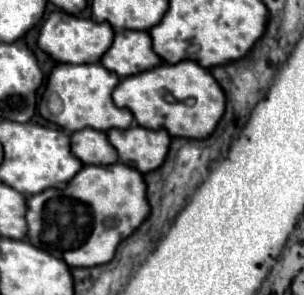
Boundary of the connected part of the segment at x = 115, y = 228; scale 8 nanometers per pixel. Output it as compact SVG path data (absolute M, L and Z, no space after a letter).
M126 164L84 166L66 188L48 188L26 200L26 242L64 260L70 268L100 266L112 260L120 240L128 238L148 216L146 184L138 170Z

